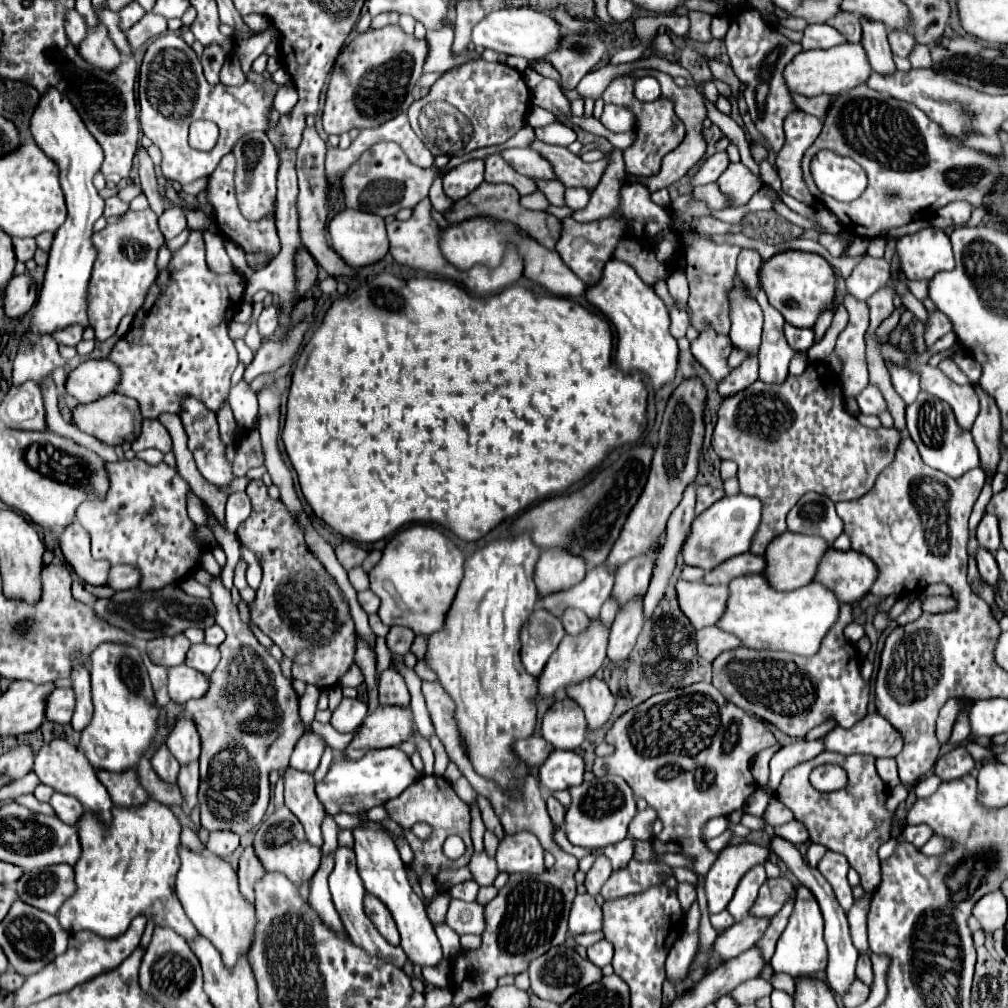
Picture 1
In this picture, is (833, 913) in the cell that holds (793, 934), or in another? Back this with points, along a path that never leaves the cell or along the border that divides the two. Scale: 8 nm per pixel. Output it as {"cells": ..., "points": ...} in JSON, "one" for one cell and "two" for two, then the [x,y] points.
{"cells":"two","points":[[801,884],[814,894],[823,915],[824,939],[825,946],[827,946],[827,967],[825,971]]}

